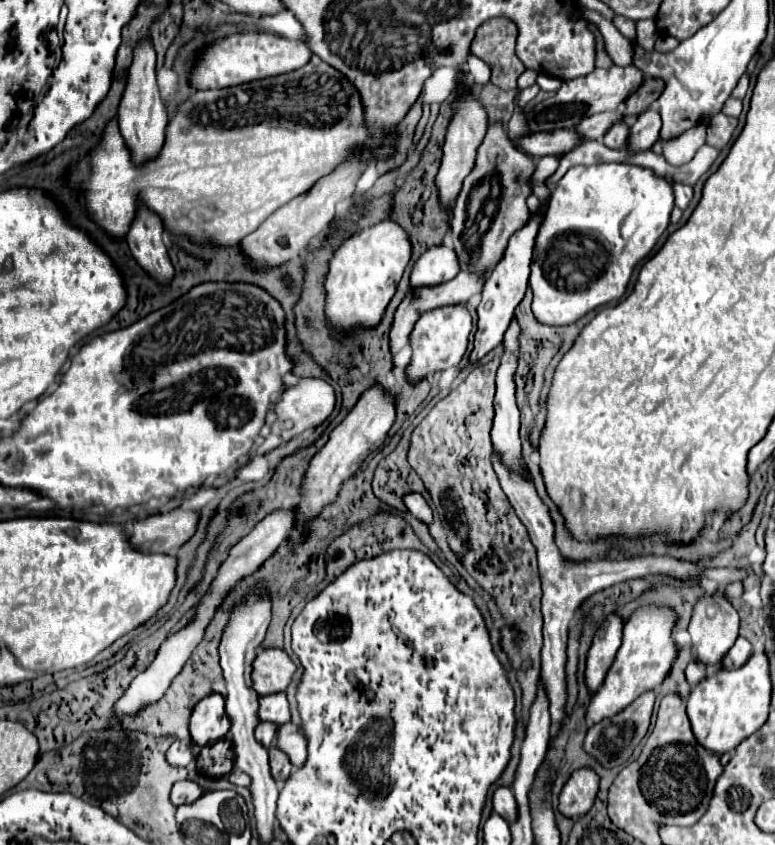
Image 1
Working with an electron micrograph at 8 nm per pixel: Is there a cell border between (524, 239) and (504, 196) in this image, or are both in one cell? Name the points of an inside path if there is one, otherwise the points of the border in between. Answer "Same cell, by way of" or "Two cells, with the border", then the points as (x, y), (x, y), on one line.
Two cells, with the border (490, 271), (503, 257), (511, 236), (518, 232), (520, 227), (523, 227), (524, 223), (527, 223), (528, 219), (533, 216)

